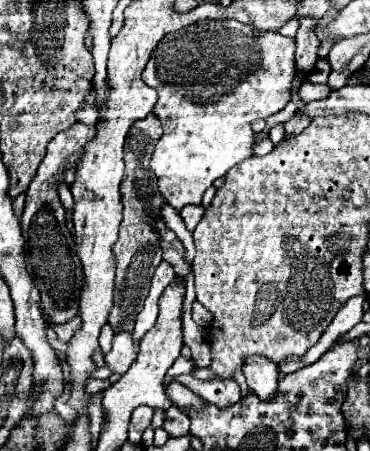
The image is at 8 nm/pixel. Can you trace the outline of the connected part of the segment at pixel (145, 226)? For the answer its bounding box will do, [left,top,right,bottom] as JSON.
[109,116,165,332]

